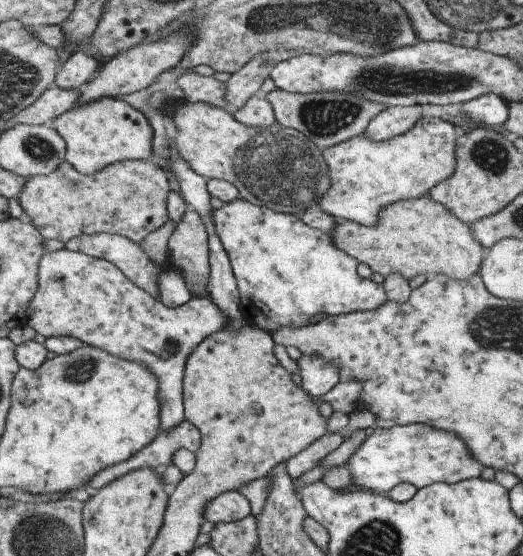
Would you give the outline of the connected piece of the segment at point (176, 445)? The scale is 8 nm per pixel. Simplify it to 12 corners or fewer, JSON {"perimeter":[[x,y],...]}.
{"perimeter":[[183,417],[160,429],[126,461],[107,467],[84,483],[92,492],[127,471],[160,471],[180,448],[195,455],[198,428]]}

